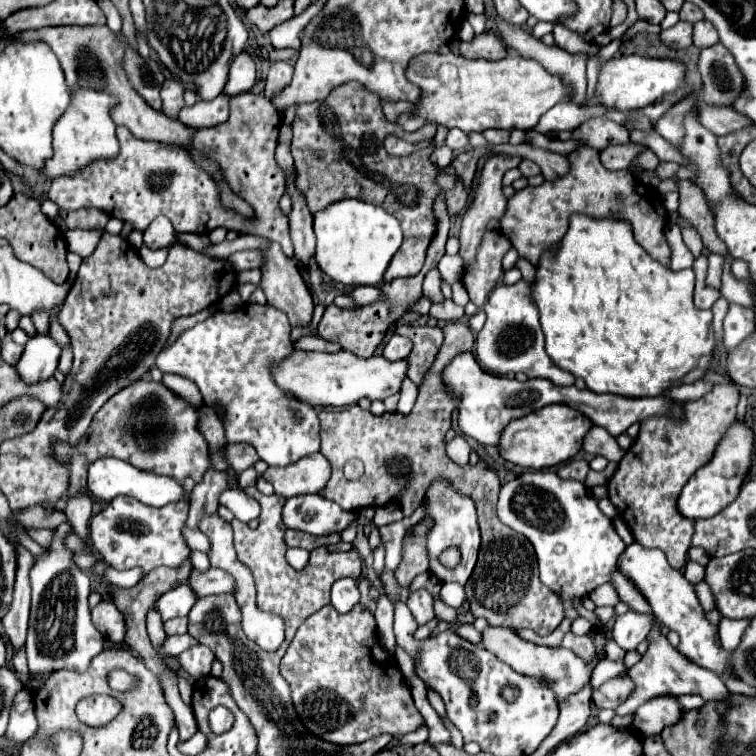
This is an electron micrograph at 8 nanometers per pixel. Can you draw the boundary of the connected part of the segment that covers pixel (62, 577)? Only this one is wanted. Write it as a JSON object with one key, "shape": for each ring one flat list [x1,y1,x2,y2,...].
{"shape":[[61,524,57,528,57,536,49,548,47,556,41,556,35,560,33,568,31,568,31,618,29,618,29,634,27,634,27,662,29,662,29,672,57,672,57,670,75,670,75,672,83,672,87,670,89,662,93,656,97,656,103,650,105,638,103,634,93,626,91,622,91,610,87,604,87,598,91,594,91,578,79,570,73,562,71,556,73,552,69,552,63,546,63,536,67,534,69,524]]}

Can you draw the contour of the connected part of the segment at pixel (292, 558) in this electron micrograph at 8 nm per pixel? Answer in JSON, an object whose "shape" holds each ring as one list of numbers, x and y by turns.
{"shape":[[291,548,287,550,287,562,295,568,295,570,303,570,307,566,309,560,309,552,303,548]]}

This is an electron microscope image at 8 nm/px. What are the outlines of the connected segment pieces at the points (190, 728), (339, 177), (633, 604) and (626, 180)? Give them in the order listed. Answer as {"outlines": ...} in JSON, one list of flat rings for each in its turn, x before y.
{"outlines":[[[165,662,165,664,167,664,167,672,165,672,165,678,163,678,163,690,165,690,169,706,175,712,175,720,177,720,177,728,179,728,179,738,187,740,187,738,191,738,197,732,197,722,195,722,193,710,179,696,173,666,169,662]],[[359,84,339,86,315,104,301,104,293,120,291,154,297,168,297,188,305,194,311,212,341,198,359,198,373,202,401,222,403,244,391,258,385,282,403,276,415,276,425,260,425,250,433,236,433,200,441,192,435,184,435,166,431,164,429,148,409,156,391,156,383,148,385,132,377,130,377,122,387,122,377,96,367,94]],[[619,566,615,568,615,572,611,576,611,584,619,594,619,600,625,602,631,610,653,616,651,608,647,608,647,600,643,600,643,596,639,596,639,592,635,592,635,584,631,584,631,580,627,580,627,576,623,576,623,572,619,572]],[[577,148,567,156,569,172,557,180,545,180,541,186,527,186,509,200,507,212,501,220,501,230,509,236,511,244,517,248,521,258,527,258,531,264,539,262,539,256,545,248,555,246,561,236,567,232,569,214,581,212,587,216,601,216,601,218,623,218,631,220,635,240,643,246,649,256,655,256,661,264,669,266,671,262,671,248,665,238,667,226,667,210,661,204,661,196,655,188,645,188,627,172,611,172,603,168,599,160,599,150,595,148]]]}

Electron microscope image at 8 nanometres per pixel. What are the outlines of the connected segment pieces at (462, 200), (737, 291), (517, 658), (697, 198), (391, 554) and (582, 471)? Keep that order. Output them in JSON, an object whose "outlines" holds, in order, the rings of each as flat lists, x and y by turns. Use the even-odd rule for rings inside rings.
{"outlines":[[[457,180,457,186,453,190,449,190,449,192,445,192,445,194,447,194,449,214,457,214,457,212,461,212,465,208,469,196,467,196,467,192,465,192,465,188,463,188,463,184,459,180]],[[725,258,721,296,725,296,729,302,735,302,735,304,741,304,741,306,751,308,751,306,753,306,753,300,751,300,749,286,747,286,747,282,739,282,739,280,735,280,735,278,731,276,729,264,731,264,731,258]],[[489,626,483,632,483,648,493,652,501,662,509,664,515,672,523,676,539,678,543,684,547,684,553,690,557,702,563,702,567,696,579,692,589,682,591,670,597,664,597,658,593,660,593,664,585,664,579,656,575,656,571,650,565,650,565,648,545,648,533,642,525,642,517,638,511,628,503,628,503,626]],[[681,180,677,184,679,184,679,214,695,226,705,248,709,248,711,252,719,252,721,256,729,256,727,246,719,240,719,236,715,236,715,218,711,216,703,190,695,186,695,182,691,180]],[[421,504,417,510,409,518,403,518,399,522,381,526,381,538,385,540,387,546,387,556,385,556,385,570,395,572,397,566,401,564,401,552,403,552,403,534,407,530,407,526,418,523,425,515,425,505]],[[571,460,557,468,557,476,561,480,579,480,583,484,585,484,587,472,589,472,589,464,585,460]]]}

